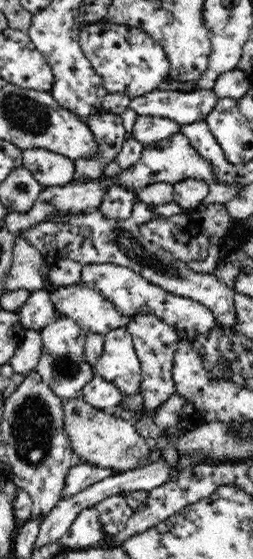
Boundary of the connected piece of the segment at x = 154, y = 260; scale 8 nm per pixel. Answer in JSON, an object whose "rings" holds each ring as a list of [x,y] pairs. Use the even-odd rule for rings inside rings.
{"rings":[[[97,209],[72,215],[66,223],[42,222],[26,232],[16,236],[28,241],[37,248],[50,264],[58,259],[70,259],[80,264],[116,264],[132,269],[152,284],[181,296],[190,298],[212,311],[218,323],[231,328],[236,322],[236,311],[233,296],[235,292],[222,283],[214,273],[198,273],[188,267],[187,263],[174,257],[170,251],[158,247],[142,237],[139,226],[131,219],[116,220],[104,218]]]}

